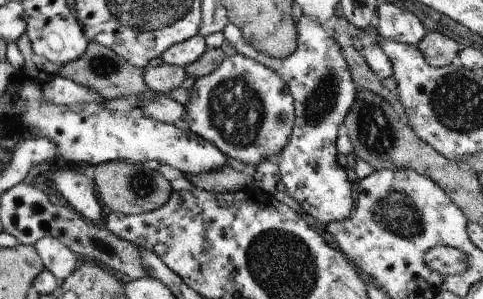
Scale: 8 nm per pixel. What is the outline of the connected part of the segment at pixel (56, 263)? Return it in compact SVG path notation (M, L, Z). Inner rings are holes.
M45 237L37 243L40 255L48 270L66 281L78 269L78 254L63 240L57 237Z

